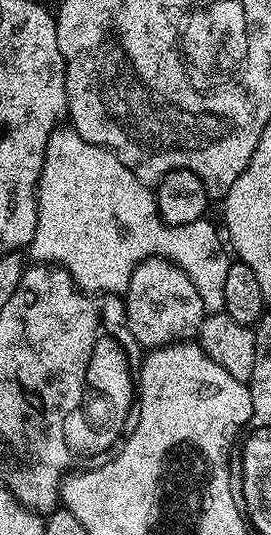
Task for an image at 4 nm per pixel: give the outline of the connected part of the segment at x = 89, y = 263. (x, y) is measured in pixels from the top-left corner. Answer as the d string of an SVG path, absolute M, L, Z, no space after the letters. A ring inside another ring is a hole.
M56 128L45 147L41 175L35 190L35 206L39 218L29 246L34 260L32 262L64 269L75 286L88 295L123 295L127 292L135 268L142 261L148 261L151 257L163 258L191 276L191 282L197 287L203 308L208 314L224 312L225 279L229 275L232 258L225 248L220 230L218 233L207 219L184 225L167 224L159 215L152 186L137 179L137 175L133 175L133 171L129 171L129 167L125 167L125 163L121 163L115 153L89 143L74 128L66 128Z

